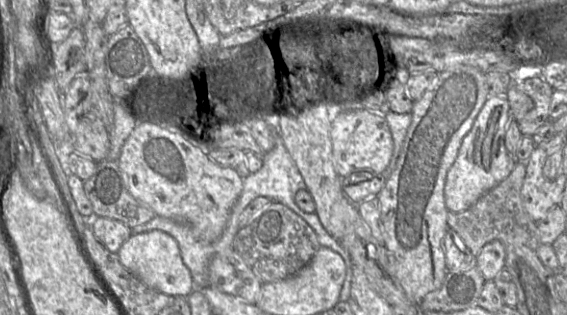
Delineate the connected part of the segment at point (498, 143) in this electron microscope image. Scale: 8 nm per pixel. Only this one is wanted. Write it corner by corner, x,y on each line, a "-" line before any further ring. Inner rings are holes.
506,96
489,97
464,137
457,158
449,169
444,186
445,205
449,212
470,208
483,194
497,186
512,172
516,161
505,146
505,133
513,118

